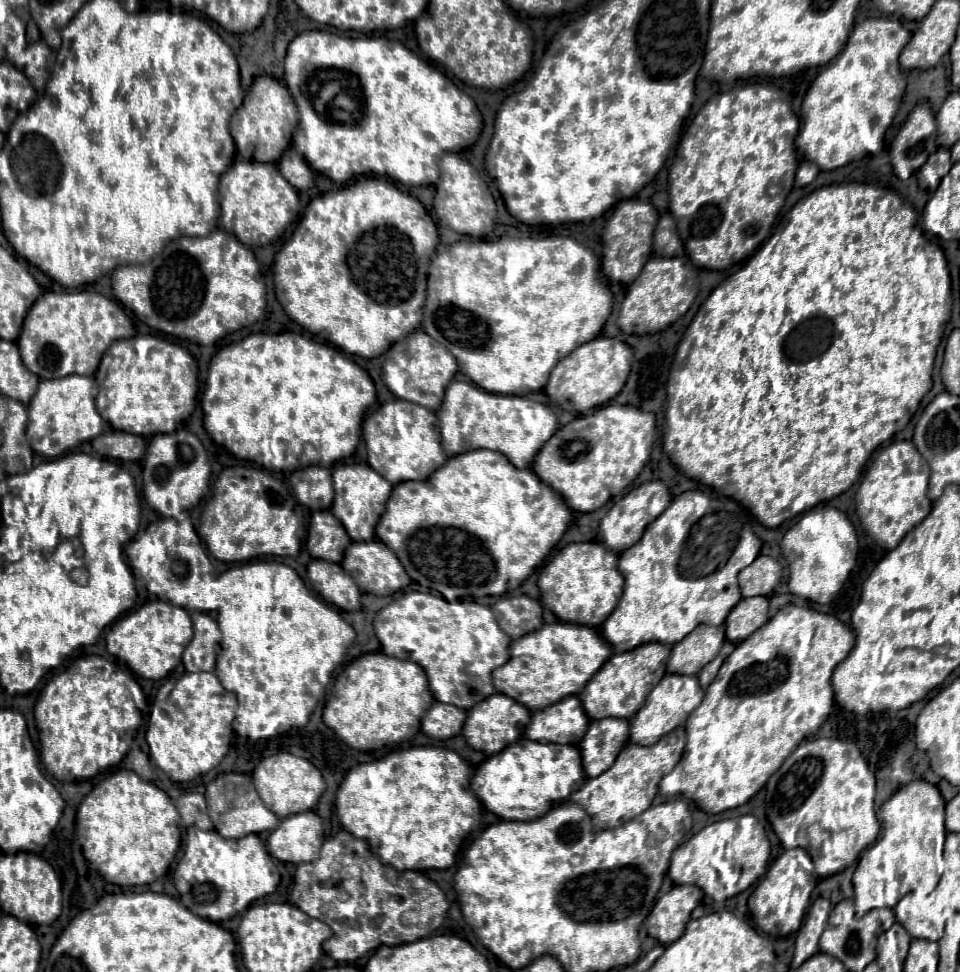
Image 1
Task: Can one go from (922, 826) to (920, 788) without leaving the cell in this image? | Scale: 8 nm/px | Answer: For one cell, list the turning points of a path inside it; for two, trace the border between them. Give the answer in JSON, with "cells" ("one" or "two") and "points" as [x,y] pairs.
{"cells":"one","points":[[915,807]]}

